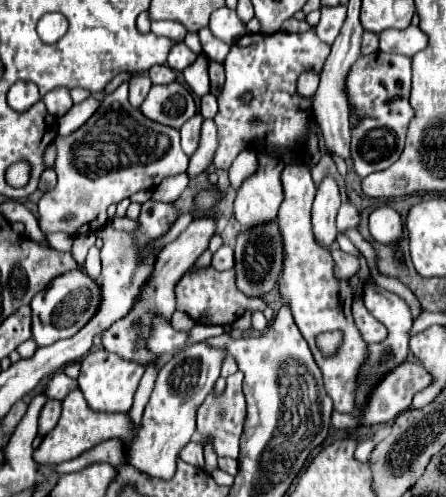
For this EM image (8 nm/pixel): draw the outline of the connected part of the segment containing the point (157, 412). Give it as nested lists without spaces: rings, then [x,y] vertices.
[[[194,343],[176,353],[166,365],[162,365],[150,401],[144,409],[138,439],[134,439],[134,447],[130,447],[126,455],[128,463],[164,481],[174,477],[180,451],[192,441],[192,435],[196,433],[196,411],[206,395],[214,389],[222,359],[222,351],[212,349],[204,343]]]

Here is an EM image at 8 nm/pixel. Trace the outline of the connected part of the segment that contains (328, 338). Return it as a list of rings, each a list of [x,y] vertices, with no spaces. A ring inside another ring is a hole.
[[[322,333],[318,335],[318,347],[326,353],[326,355],[332,355],[338,347],[338,343],[342,341],[342,335],[340,333]]]

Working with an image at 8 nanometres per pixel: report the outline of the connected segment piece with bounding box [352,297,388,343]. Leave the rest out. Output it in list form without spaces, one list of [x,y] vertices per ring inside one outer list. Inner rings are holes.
[[[356,297],[356,299],[354,299],[354,303],[352,303],[352,313],[354,313],[356,327],[360,329],[364,341],[368,341],[368,343],[382,343],[382,341],[388,337],[388,335],[386,335],[388,331],[384,331],[386,327],[366,311],[366,307],[364,307],[364,303],[362,303],[362,297]]]

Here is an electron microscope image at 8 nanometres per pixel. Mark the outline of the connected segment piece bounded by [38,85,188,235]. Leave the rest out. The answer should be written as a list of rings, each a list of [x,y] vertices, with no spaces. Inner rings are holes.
[[[120,85],[116,91],[106,95],[98,111],[86,121],[86,125],[82,125],[80,131],[70,137],[58,137],[56,149],[58,157],[54,163],[54,171],[58,173],[58,183],[38,201],[38,221],[44,233],[62,231],[68,235],[78,235],[86,233],[86,229],[96,231],[106,225],[106,209],[110,203],[118,203],[138,191],[154,191],[162,179],[170,175],[180,175],[188,167],[188,157],[180,149],[180,133],[176,129],[146,119],[140,109],[130,107],[128,85]]]

